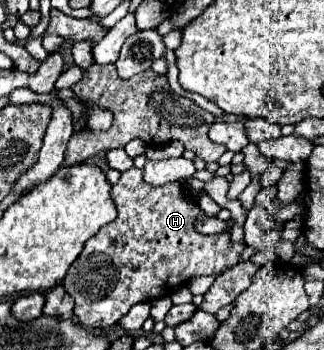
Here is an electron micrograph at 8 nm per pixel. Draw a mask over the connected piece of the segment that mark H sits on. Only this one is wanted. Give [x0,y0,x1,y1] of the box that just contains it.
[64,169,246,327]

